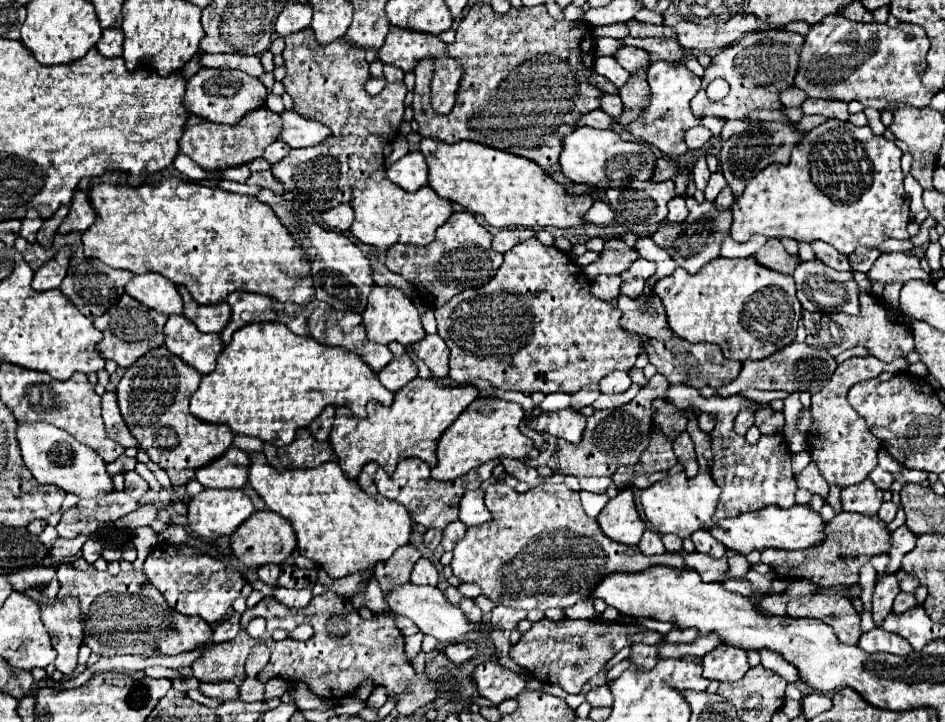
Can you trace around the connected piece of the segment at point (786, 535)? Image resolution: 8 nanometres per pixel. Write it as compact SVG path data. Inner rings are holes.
M777 505L763 507L753 513L743 513L733 519L723 519L719 523L713 523L709 527L709 533L721 541L727 549L737 551L741 555L749 555L751 551L763 551L763 549L809 549L821 543L825 537L823 533L823 519L819 513L811 511L807 505L793 505L791 509L781 509Z

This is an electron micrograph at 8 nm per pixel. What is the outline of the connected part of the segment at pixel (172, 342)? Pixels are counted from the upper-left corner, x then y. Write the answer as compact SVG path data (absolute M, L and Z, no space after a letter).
M171 315L165 325L165 347L189 367L207 375L215 369L215 359L223 349L219 335L205 335L183 315Z

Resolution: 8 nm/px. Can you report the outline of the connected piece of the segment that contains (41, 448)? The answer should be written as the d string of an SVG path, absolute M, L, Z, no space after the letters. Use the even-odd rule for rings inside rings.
M19 423L17 443L27 469L39 483L53 483L81 499L97 499L113 491L113 481L105 471L103 459L91 447L71 437L67 431L61 431L49 423Z

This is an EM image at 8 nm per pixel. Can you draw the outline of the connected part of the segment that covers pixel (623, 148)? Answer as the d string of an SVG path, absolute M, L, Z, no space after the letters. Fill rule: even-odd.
M575 127L571 135L563 139L559 167L561 173L573 183L585 183L597 189L609 187L625 187L633 179L647 181L653 175L653 163L657 155L651 151L647 143L639 141L623 141L615 131L601 131L593 127Z

